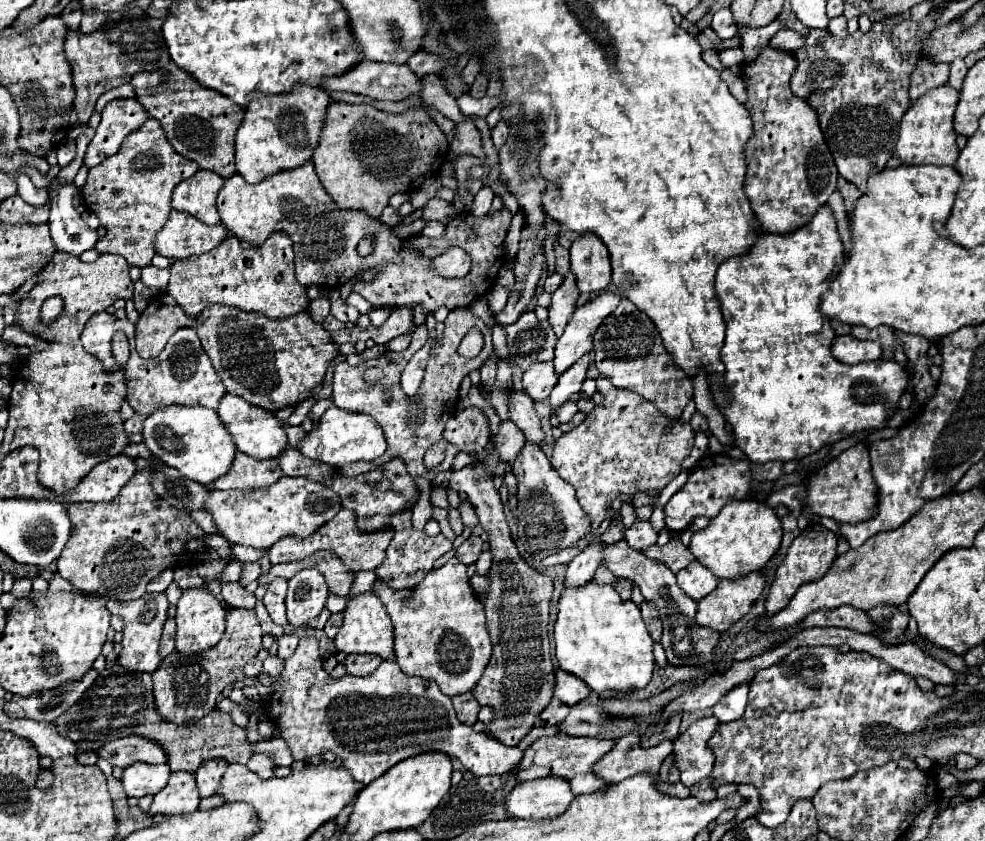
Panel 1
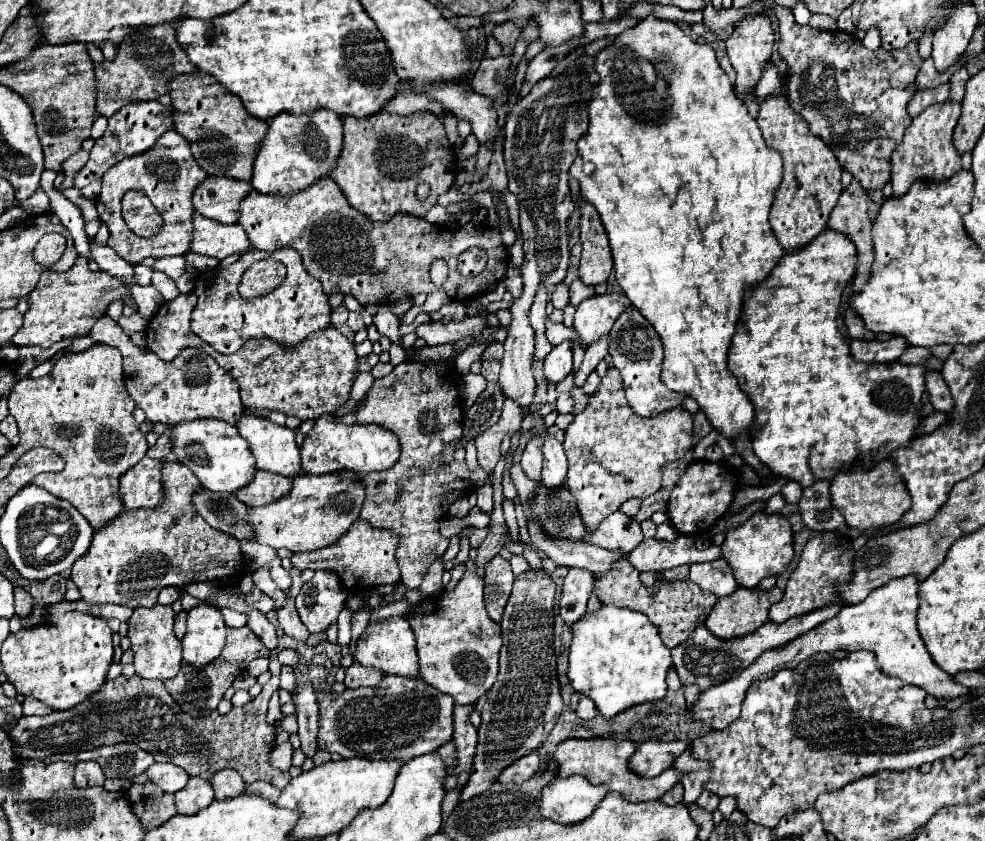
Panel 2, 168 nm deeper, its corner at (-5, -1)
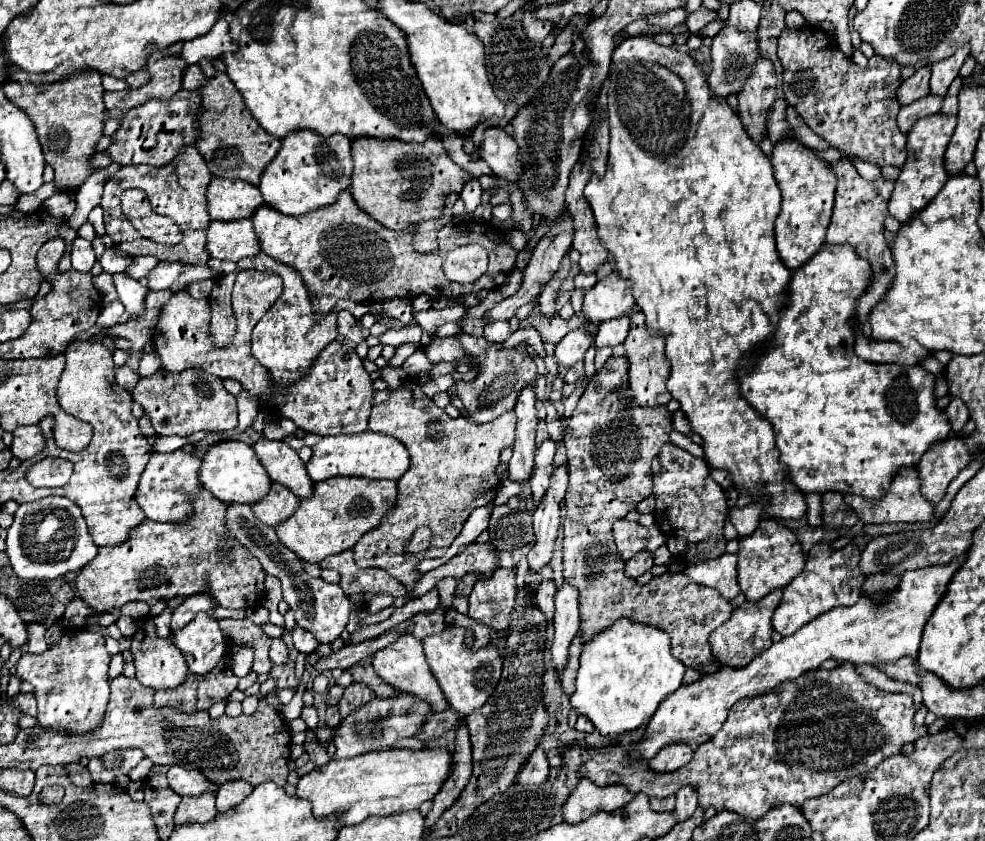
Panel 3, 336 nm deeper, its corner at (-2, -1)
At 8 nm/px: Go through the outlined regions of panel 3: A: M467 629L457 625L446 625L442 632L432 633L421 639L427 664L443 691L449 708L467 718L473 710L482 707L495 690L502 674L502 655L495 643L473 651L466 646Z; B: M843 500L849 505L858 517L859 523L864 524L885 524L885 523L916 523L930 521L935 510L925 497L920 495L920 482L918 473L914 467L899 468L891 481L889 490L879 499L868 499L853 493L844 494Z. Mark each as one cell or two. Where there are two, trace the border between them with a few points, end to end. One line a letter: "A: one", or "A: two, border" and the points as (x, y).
A: one
B: one

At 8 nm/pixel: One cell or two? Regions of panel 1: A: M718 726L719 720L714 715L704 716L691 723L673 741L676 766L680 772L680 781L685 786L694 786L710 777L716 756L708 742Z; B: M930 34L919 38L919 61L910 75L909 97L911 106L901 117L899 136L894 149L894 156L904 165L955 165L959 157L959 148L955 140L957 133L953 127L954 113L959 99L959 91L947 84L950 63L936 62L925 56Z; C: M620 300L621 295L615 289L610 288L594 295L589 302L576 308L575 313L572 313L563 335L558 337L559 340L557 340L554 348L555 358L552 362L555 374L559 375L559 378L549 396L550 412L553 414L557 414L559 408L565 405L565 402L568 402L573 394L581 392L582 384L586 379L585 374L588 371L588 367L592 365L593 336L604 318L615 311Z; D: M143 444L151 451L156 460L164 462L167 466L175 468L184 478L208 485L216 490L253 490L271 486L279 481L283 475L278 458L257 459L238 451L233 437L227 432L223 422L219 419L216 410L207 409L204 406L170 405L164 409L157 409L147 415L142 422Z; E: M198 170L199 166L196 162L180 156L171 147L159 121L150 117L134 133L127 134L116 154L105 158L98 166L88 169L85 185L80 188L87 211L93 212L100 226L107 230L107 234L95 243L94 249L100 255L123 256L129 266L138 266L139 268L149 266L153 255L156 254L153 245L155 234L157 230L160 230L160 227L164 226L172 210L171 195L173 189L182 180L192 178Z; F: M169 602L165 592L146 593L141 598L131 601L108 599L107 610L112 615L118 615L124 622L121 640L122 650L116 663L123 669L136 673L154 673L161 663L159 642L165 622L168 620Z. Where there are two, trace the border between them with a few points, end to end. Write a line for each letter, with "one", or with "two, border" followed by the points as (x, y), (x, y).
A: one
B: two, border (946, 83), (928, 89), (912, 101)
C: two, border (590, 354), (585, 353), (559, 375)
D: two, border (238, 451), (233, 456), (233, 461), (226, 472), (216, 477), (208, 485)
E: one
F: one

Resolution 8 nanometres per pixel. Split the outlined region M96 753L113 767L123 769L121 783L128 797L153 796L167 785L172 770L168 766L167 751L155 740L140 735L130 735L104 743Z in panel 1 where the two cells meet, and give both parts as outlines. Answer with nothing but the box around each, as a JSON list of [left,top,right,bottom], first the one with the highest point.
[[96,735,168,769],[122,763,171,797]]

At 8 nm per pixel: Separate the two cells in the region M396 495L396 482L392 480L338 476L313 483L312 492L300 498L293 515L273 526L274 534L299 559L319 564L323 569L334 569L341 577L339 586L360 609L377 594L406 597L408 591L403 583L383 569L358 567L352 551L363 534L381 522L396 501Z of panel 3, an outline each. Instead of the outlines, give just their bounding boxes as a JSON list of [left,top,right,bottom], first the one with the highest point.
[[273,476,396,564],[318,549,408,609]]

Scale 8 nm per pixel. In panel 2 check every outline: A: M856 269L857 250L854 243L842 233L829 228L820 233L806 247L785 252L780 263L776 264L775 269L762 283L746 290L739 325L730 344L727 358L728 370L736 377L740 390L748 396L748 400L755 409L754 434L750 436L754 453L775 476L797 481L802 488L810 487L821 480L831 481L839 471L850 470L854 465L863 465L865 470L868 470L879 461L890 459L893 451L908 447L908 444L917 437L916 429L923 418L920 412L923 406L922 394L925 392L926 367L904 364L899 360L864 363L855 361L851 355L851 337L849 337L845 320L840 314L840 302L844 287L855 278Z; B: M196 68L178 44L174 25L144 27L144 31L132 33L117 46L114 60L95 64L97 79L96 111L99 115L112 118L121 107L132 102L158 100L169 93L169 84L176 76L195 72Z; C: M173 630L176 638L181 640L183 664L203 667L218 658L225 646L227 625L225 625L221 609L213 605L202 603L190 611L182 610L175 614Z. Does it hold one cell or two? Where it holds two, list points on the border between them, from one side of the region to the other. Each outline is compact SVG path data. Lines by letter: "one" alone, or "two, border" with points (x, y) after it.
A: one
B: one
C: two, border (187, 612), (186, 629), (181, 639)

